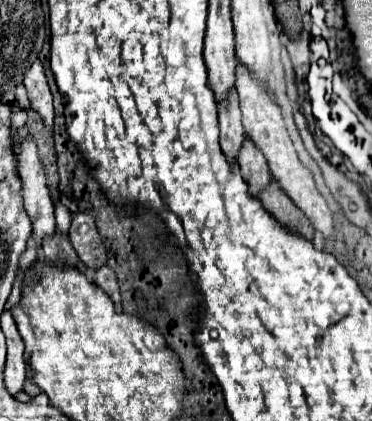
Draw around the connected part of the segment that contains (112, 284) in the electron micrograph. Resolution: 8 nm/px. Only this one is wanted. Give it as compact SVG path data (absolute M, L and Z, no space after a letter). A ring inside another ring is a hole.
M101 267L95 273L95 283L111 297L117 309L121 309L121 295L119 295L119 285L117 285L117 275L109 267Z

